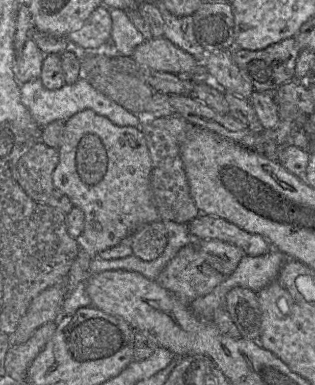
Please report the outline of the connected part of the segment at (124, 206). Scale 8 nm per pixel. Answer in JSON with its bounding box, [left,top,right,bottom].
[52,109,161,258]

